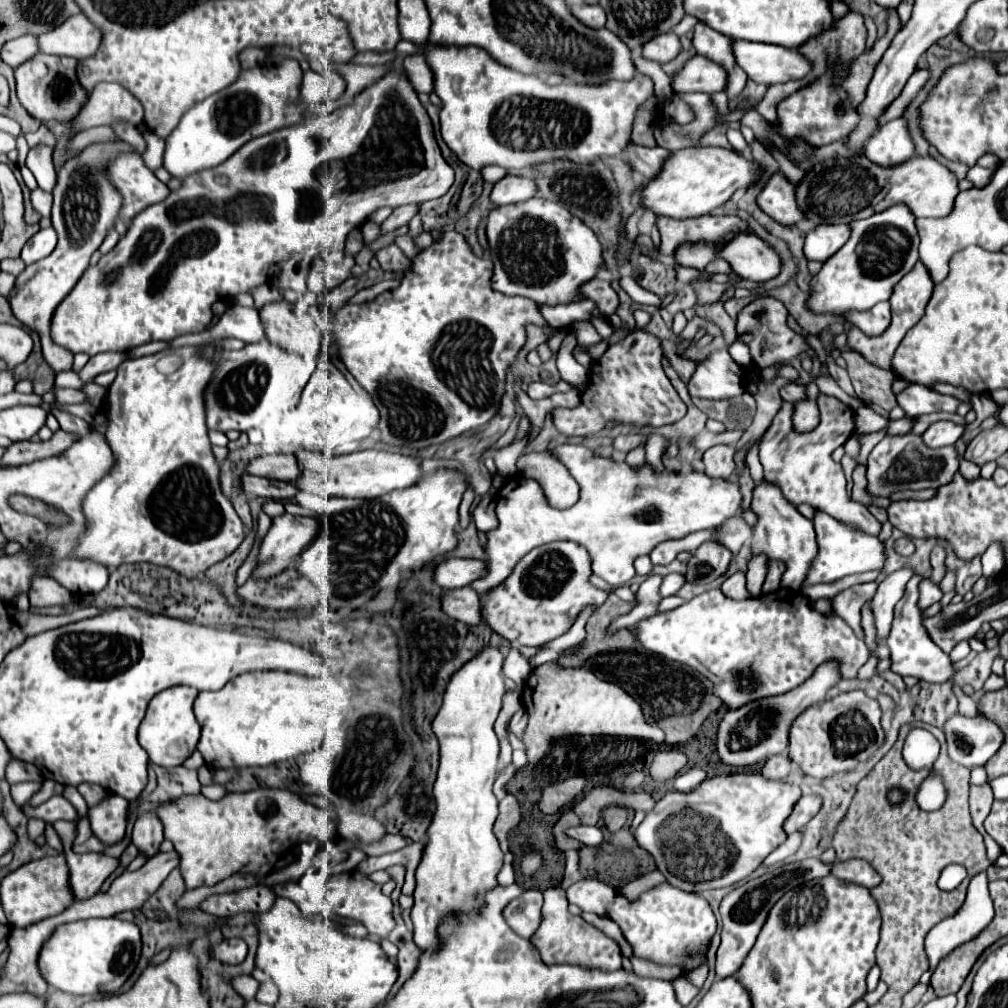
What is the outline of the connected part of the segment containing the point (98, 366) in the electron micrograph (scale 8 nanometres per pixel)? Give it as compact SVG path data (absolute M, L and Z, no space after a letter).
M107 351L107 353L99 353L95 357L89 359L89 363L79 371L79 377L89 383L95 375L117 369L119 363L123 363L127 359L127 353L119 353L119 351Z

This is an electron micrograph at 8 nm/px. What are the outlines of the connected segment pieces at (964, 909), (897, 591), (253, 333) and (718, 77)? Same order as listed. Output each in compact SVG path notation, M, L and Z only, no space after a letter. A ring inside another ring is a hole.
M981 871L977 875L971 877L971 883L969 883L969 891L967 891L967 899L965 903L959 907L959 911L947 919L943 919L941 923L937 923L925 937L925 953L927 953L927 961L929 961L929 971L935 971L937 965L953 951L957 949L959 945L975 939L993 919L995 911L993 911L993 903L991 903L991 897L989 897L989 891L987 891L987 873Z
M899 569L891 575L887 575L881 583L879 583L879 589L877 593L873 595L873 599L869 601L869 607L871 607L871 613L875 617L875 643L879 645L887 635L889 635L889 629L891 629L891 619L893 619L893 607L895 603L903 597L903 591L905 591L905 585L907 581L911 579L913 571L911 569Z
M231 305L219 319L219 323L203 333L197 335L185 335L179 339L173 339L173 347L183 347L183 345L203 345L209 343L211 339L219 337L235 337L245 343L255 343L265 339L263 323L257 315L255 307L241 307L241 305Z
M693 55L681 69L671 75L675 93L717 93L725 87L725 71L703 55Z

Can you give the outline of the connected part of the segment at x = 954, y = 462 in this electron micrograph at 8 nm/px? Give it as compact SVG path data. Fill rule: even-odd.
M905 435L905 437L885 437L869 455L867 461L867 491L875 497L889 497L895 491L919 491L927 487L941 487L951 483L953 475L959 469L959 455L955 445L929 449L923 445L921 437Z

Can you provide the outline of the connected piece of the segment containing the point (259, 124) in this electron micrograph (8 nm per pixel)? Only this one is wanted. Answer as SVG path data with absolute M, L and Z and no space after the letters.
M285 59L281 65L261 65L253 69L243 69L235 83L229 87L213 93L193 109L189 109L181 123L173 129L173 133L165 139L165 153L163 153L163 167L171 173L171 177L187 177L191 173L211 169L225 159L229 159L239 147L243 147L247 141L279 131L281 127L295 127L305 123L305 103L299 95L299 63L295 59Z

